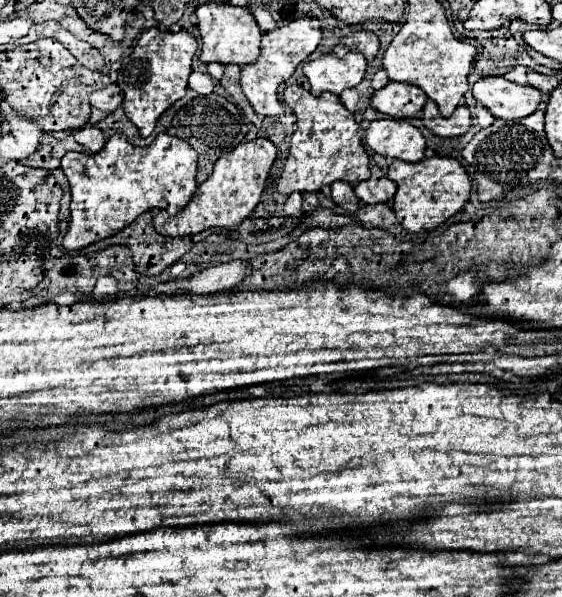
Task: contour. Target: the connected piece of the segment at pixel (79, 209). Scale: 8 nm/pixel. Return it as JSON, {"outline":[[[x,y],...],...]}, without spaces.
{"outline":[[[116,133],[108,139],[102,151],[94,155],[86,153],[66,153],[62,157],[62,171],[70,181],[72,189],[72,203],[70,203],[70,229],[64,237],[64,247],[68,251],[80,251],[100,239],[106,239],[124,227],[128,227],[138,215],[148,209],[164,209],[170,215],[182,211],[196,191],[196,151],[182,139],[164,133],[158,133],[152,145],[148,147],[134,147],[126,141],[122,133]]]}

